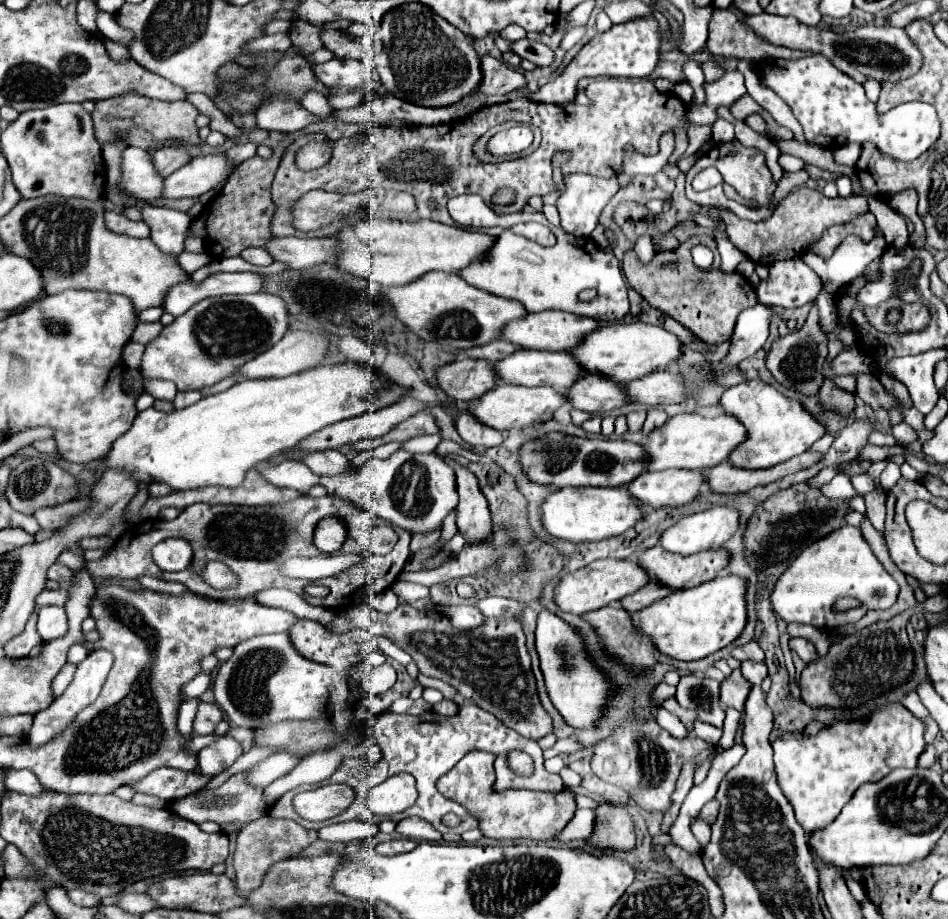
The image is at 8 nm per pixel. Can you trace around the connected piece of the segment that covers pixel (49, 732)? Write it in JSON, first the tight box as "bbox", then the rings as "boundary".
{"bbox":[26,650,114,748],"boundary":[[[94,650],[94,652],[90,652],[90,656],[84,662],[80,662],[76,666],[74,680],[70,682],[66,692],[58,700],[54,700],[46,710],[40,710],[34,716],[34,724],[32,724],[32,728],[30,728],[28,736],[26,736],[28,744],[32,744],[32,748],[40,748],[46,742],[50,742],[52,738],[56,738],[62,730],[66,730],[72,724],[72,720],[76,718],[76,714],[80,710],[84,710],[86,706],[90,706],[98,698],[98,694],[102,690],[102,684],[104,684],[106,676],[108,676],[108,672],[112,668],[112,662],[114,662],[114,656],[108,650]]]}

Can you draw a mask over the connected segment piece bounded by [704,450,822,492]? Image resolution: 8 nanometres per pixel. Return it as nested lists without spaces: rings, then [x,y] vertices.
[[[804,452],[800,456],[794,456],[782,464],[776,464],[772,468],[764,468],[764,470],[744,470],[744,468],[736,468],[732,466],[728,460],[724,464],[718,464],[712,470],[704,470],[708,476],[708,484],[712,492],[748,492],[752,488],[756,488],[758,484],[764,486],[768,482],[780,480],[788,474],[794,474],[802,468],[808,468],[812,464],[816,464],[822,458],[820,452]]]

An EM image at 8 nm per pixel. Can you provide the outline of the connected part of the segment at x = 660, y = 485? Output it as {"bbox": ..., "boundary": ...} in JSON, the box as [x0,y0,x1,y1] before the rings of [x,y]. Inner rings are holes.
{"bbox":[628,470,704,508],"boundary":[[[660,470],[638,476],[628,488],[642,504],[660,508],[690,504],[704,484],[702,470]]]}

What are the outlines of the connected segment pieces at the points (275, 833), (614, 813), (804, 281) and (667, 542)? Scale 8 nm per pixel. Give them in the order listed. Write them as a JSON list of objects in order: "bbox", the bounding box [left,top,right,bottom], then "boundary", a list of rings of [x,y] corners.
[{"bbox":[234,814,318,892],"boundary":[[[266,814],[262,818],[258,818],[256,822],[244,826],[238,832],[238,844],[236,844],[236,852],[234,852],[234,868],[236,868],[238,890],[242,890],[242,892],[256,890],[262,884],[262,878],[272,864],[298,856],[314,840],[318,840],[316,830],[306,830],[300,824],[296,824],[294,820],[274,818],[270,814]]]},{"bbox":[590,804,636,850],"boundary":[[[602,804],[596,810],[596,828],[594,834],[590,836],[590,844],[600,848],[632,850],[634,842],[636,838],[630,814],[624,808]]]},{"bbox":[758,256,820,308],"boundary":[[[798,256],[769,266],[768,280],[758,284],[758,300],[782,308],[798,308],[815,300],[820,290],[818,274]]]},{"bbox":[660,506,740,556],"boundary":[[[712,506],[704,512],[698,512],[698,514],[692,514],[692,516],[678,520],[672,528],[668,528],[662,534],[660,546],[664,550],[684,554],[684,556],[696,554],[696,552],[708,550],[708,548],[720,548],[730,536],[734,536],[738,526],[740,526],[740,512],[736,508],[732,508],[732,506]]]}]

